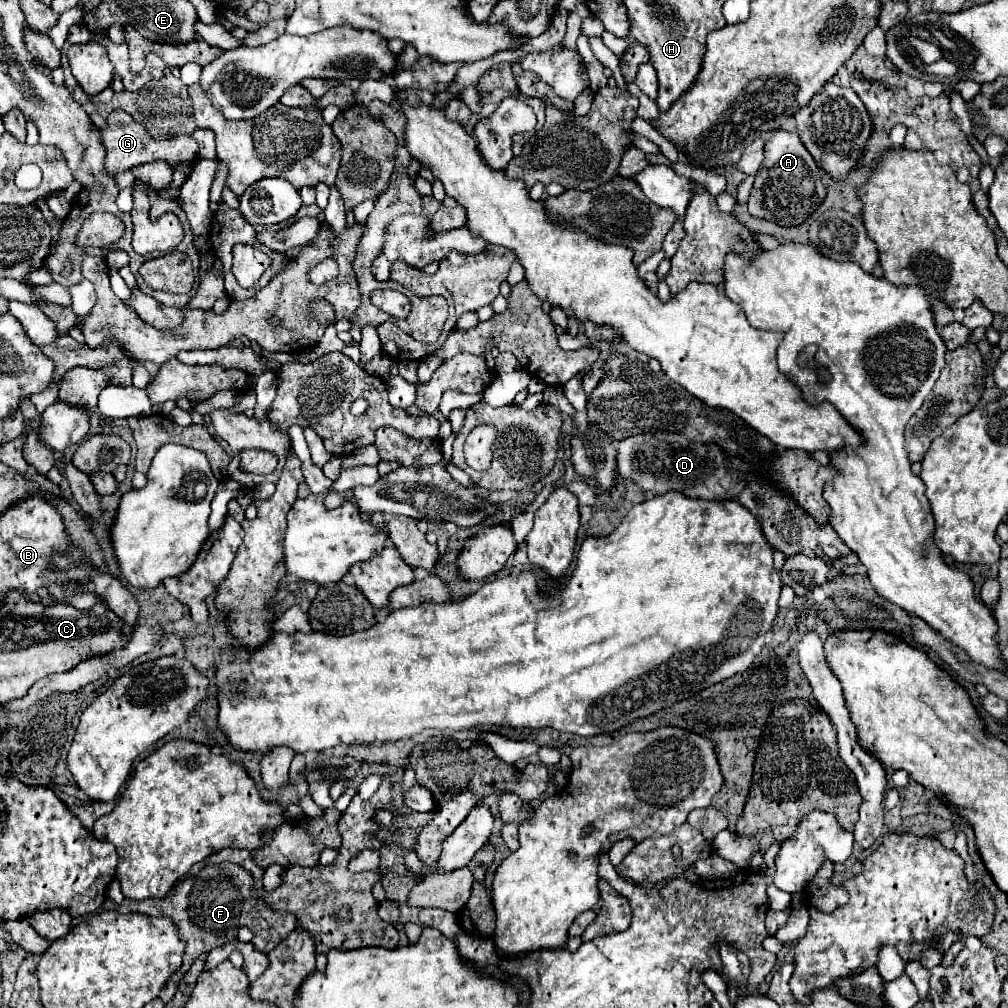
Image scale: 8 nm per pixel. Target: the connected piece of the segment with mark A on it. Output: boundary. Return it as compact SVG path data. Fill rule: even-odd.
M783 129L773 131L765 143L765 159L749 195L749 213L781 227L797 227L817 211L825 195L827 187L821 183L821 169L815 165L799 135Z

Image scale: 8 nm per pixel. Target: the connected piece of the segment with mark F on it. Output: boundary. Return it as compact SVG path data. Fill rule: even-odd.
M221 863L221 865L203 867L199 875L181 881L173 891L169 891L169 895L165 899L145 899L145 901L123 899L121 905L115 905L115 903L111 903L111 900L106 899L102 908L107 911L119 911L119 913L145 913L151 917L169 917L175 921L175 925L181 931L181 937L187 941L187 949L185 949L185 957L183 957L179 971L167 979L167 983L163 985L163 989L159 993L159 999L169 1003L173 999L183 975L191 967L191 963L199 955L209 953L211 949L215 949L223 943L235 941L239 927L251 929L253 947L265 955L271 953L279 945L279 943L271 943L271 933L289 935L297 927L297 919L293 913L279 913L279 911L269 909L267 903L263 903L255 891L257 889L255 889L255 883L253 883L253 877L249 871L245 871L241 865L235 865L235 863ZM107 905L113 905L113 907L107 907ZM273 915L289 921L289 923L285 923L287 927L271 929L271 917Z

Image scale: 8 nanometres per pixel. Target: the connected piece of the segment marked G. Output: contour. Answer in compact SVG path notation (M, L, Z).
M113 111L107 117L107 127L101 129L101 143L105 147L105 171L109 177L115 177L121 171L127 171L135 165L149 163L149 161L167 161L169 165L179 165L179 163L193 163L195 153L197 153L197 143L189 135L173 137L173 139L153 139L143 125L133 121L131 115L125 111Z

